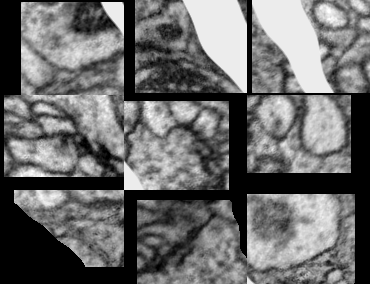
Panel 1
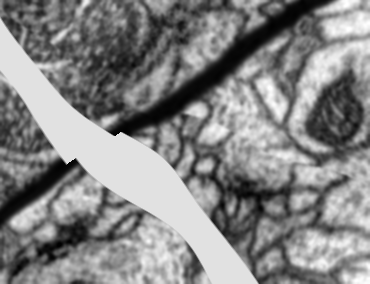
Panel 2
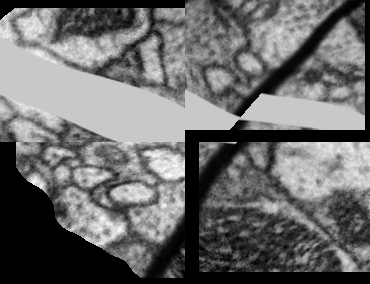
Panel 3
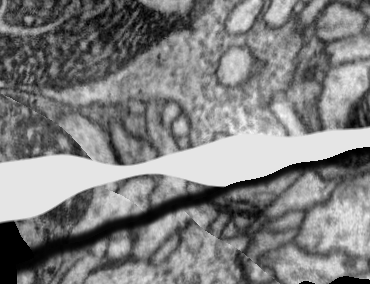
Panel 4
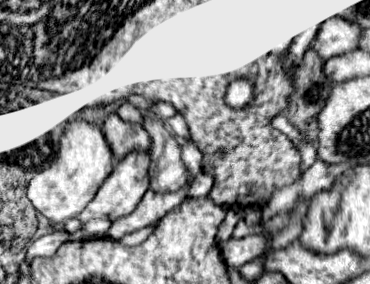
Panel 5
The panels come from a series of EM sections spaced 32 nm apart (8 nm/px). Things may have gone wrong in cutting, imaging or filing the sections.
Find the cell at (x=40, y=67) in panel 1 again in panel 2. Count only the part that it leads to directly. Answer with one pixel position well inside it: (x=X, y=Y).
(x=360, y=23)

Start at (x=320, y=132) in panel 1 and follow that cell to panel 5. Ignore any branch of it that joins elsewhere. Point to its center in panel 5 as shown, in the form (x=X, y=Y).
(x=242, y=92)

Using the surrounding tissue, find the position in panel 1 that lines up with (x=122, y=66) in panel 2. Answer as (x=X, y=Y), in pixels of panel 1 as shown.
(x=170, y=63)

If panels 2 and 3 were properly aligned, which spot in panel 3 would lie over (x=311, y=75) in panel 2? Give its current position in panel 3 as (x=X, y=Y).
(x=98, y=52)

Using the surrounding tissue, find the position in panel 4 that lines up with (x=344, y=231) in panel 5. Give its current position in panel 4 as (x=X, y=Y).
(x=334, y=238)

